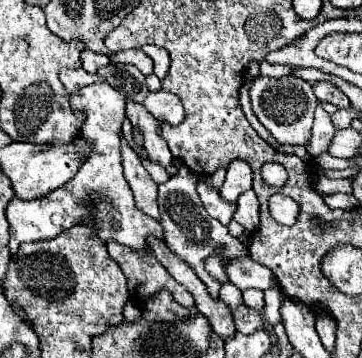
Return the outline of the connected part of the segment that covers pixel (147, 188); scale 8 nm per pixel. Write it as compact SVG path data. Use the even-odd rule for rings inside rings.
M122 136L122 162L124 162L124 176L134 192L136 198L136 206L158 220L158 204L156 204L156 188L158 184L150 178L150 174L144 170L138 154L130 148L130 144L126 142L126 138Z

